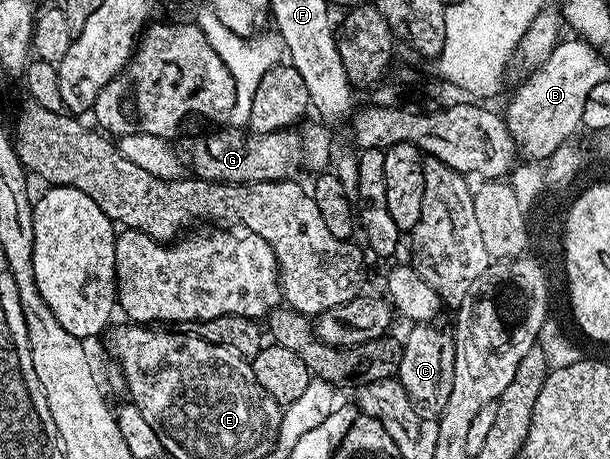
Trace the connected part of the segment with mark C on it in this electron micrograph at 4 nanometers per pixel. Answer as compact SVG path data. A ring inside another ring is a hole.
M415 324L403 338L402 362L396 379L410 395L415 407L425 416L438 417L449 402L453 390L455 343L453 332L438 328L438 325Z

